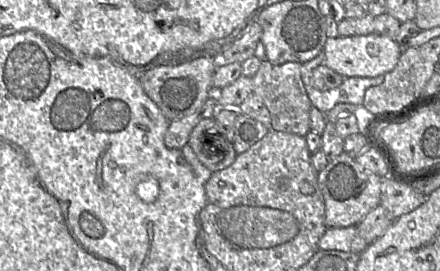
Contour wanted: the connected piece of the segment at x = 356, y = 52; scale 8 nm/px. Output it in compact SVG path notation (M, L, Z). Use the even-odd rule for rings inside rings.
M375 32L367 35L327 37L324 51L324 64L346 77L376 77L390 72L397 65L403 46L395 39Z

